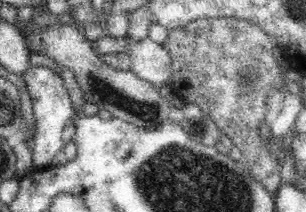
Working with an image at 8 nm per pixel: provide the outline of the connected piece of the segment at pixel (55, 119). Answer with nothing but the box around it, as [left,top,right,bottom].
[21,65,74,170]

